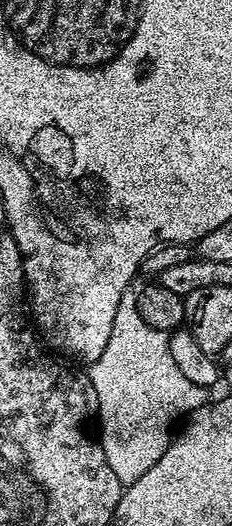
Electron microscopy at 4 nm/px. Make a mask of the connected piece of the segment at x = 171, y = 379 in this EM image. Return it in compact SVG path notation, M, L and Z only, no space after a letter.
M133 296L121 298L115 324L111 324L111 340L107 340L107 348L103 348L99 360L92 362L87 370L97 397L103 452L122 487L130 486L147 472L147 468L152 468L159 456L167 452L175 434L173 425L207 402L206 387L191 384L191 380L179 372L171 356L168 337L161 332L137 334L137 330L137 299Z

